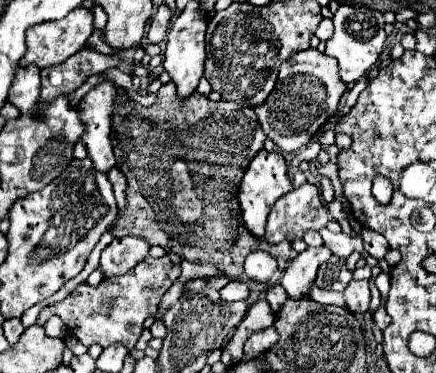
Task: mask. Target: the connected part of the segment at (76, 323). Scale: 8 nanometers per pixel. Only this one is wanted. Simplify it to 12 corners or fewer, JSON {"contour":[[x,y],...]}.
{"contour":[[168,255],[82,283],[38,315],[86,345],[134,349],[180,265]]}

